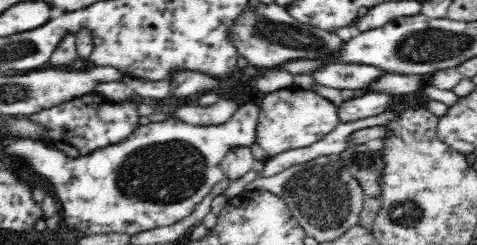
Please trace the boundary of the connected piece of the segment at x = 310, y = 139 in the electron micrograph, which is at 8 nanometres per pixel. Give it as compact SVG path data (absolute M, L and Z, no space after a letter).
M291 86L288 89L267 93L259 106L254 141L258 143L269 157L280 152L306 148L340 124L338 106L320 95L317 91L308 91Z

